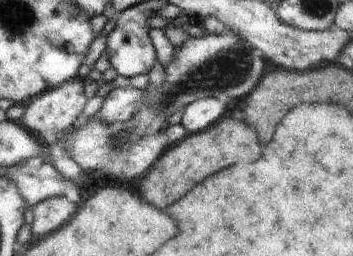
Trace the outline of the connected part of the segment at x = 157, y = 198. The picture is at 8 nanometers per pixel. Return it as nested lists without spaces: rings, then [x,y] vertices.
[[[228,112],[208,130],[189,135],[188,139],[177,143],[157,161],[152,171],[145,175],[138,183],[139,189],[143,189],[145,199],[149,203],[157,203],[157,207],[169,207],[177,199],[181,199],[187,191],[191,191],[197,183],[201,183],[205,177],[221,171],[223,167],[237,165],[237,163],[253,163],[261,157],[257,131],[243,120],[234,121]]]

